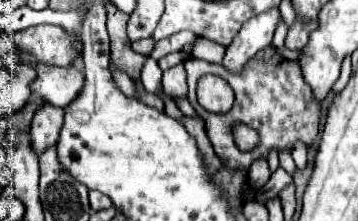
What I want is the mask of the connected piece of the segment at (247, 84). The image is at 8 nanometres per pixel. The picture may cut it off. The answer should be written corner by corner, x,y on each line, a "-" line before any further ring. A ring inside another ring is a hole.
273,46
263,48
259,54
255,54
243,66
241,72
235,72
235,74
229,72
227,68
223,68
221,64
211,64
211,62
205,62
205,60
199,60
199,58
187,58
183,64
185,64
185,70
187,70
187,88
189,88
187,100
191,102
195,112
205,120
207,136
209,136
217,156
223,160
225,166
231,166
231,168
247,166
247,170
249,170
251,162
257,160
257,158
267,158
271,148
277,148
277,150
287,148
287,150
291,150
297,140
303,140
307,146
315,142
315,138
319,134
321,104
315,102
311,88
305,84
299,64
279,56
-
207,72
217,74
223,80
227,80
229,86
235,92
235,104
225,114
207,112
197,102
195,86
197,86
197,80
-
237,122
243,122
243,124
251,126
259,134
257,146
253,150
249,150
249,152
241,152
233,142
231,126
237,124

